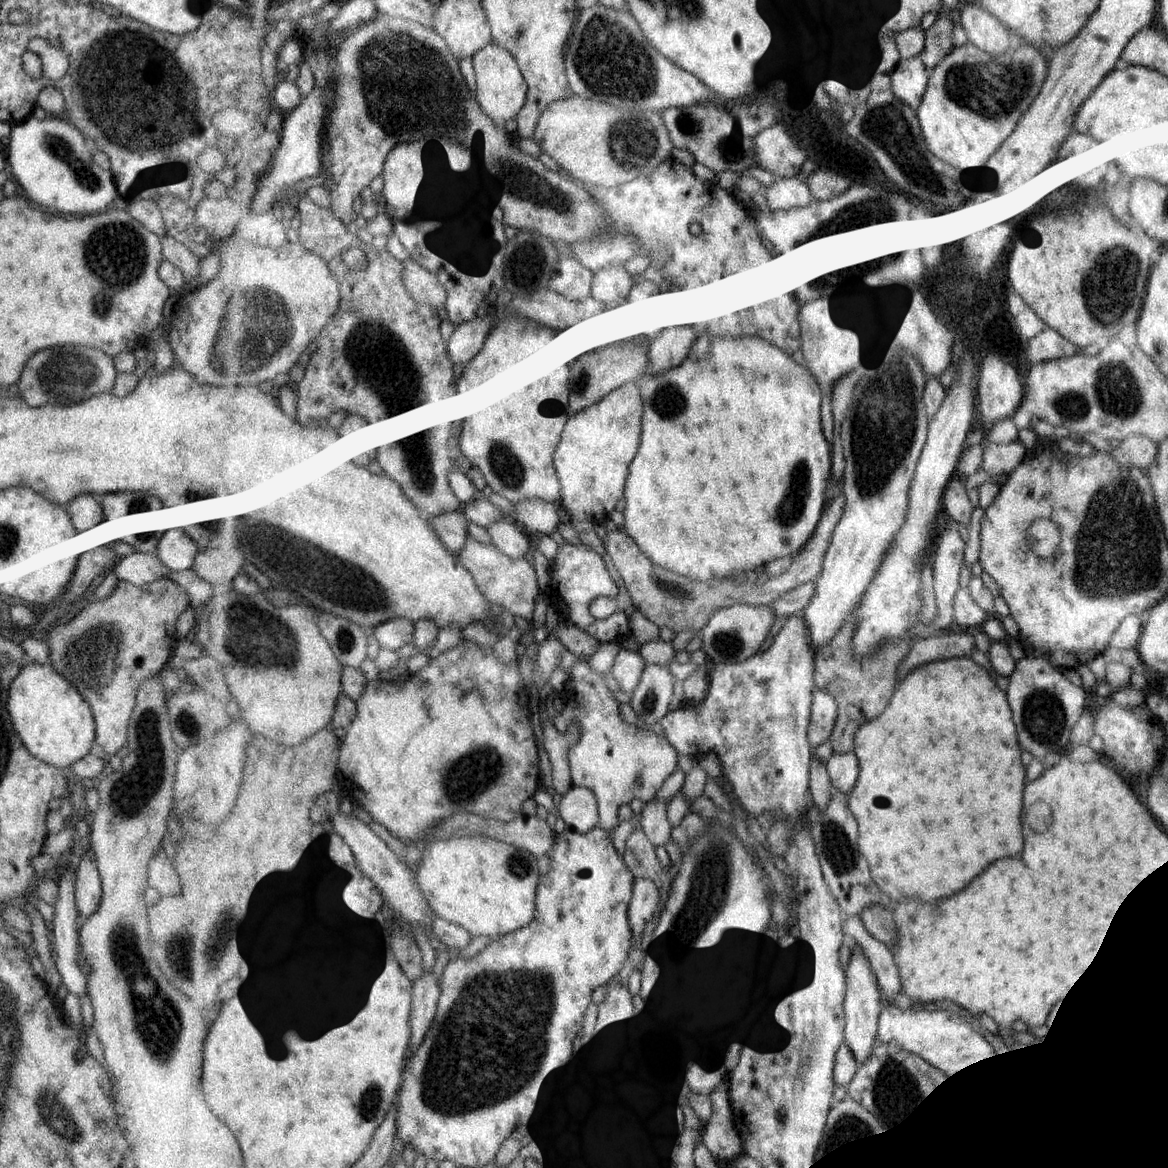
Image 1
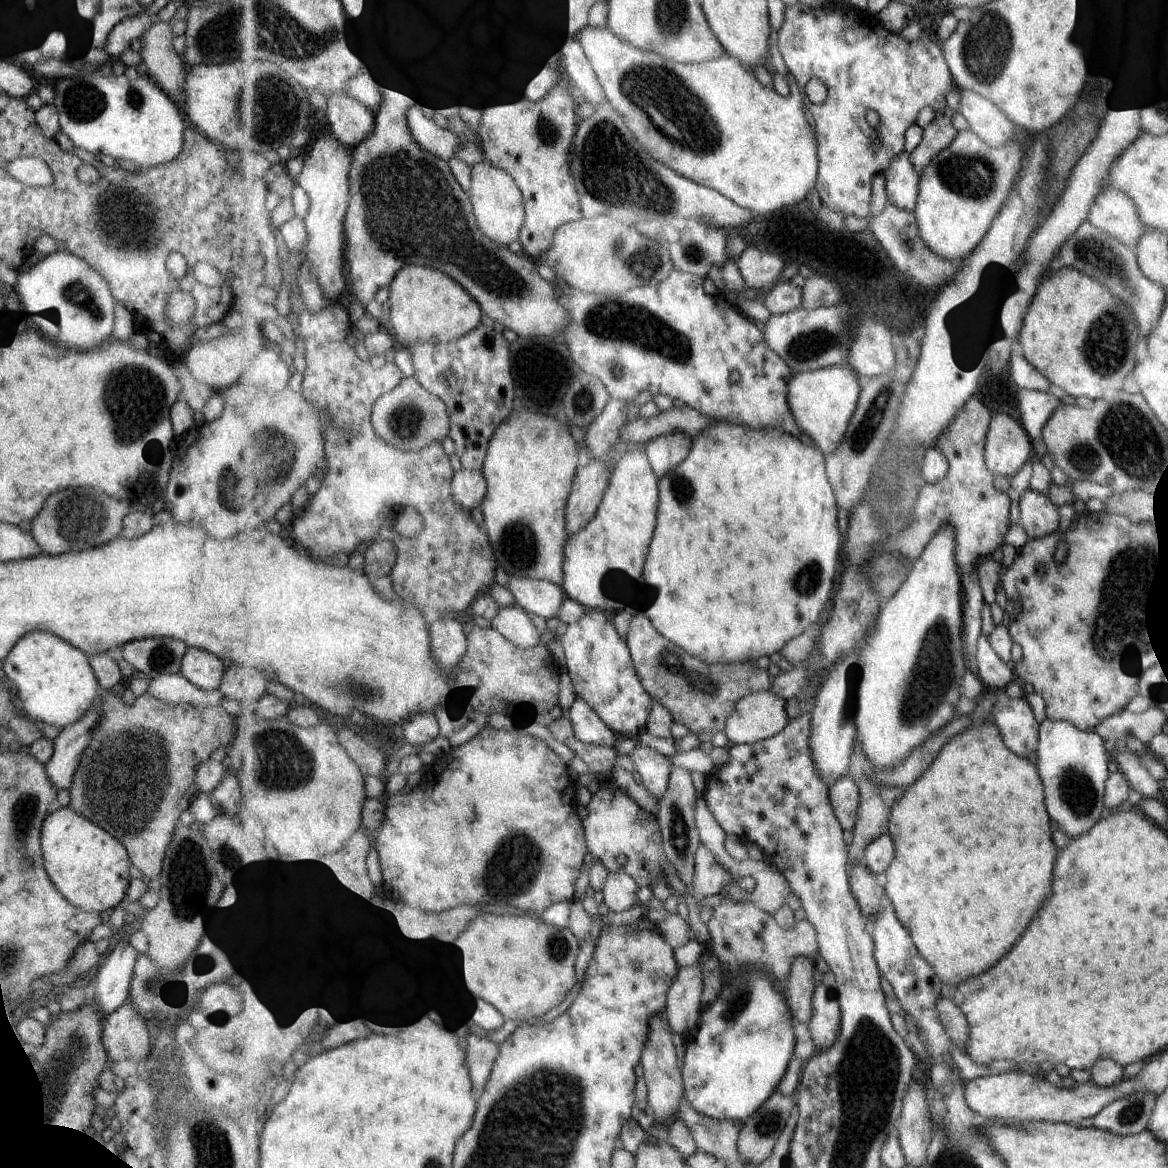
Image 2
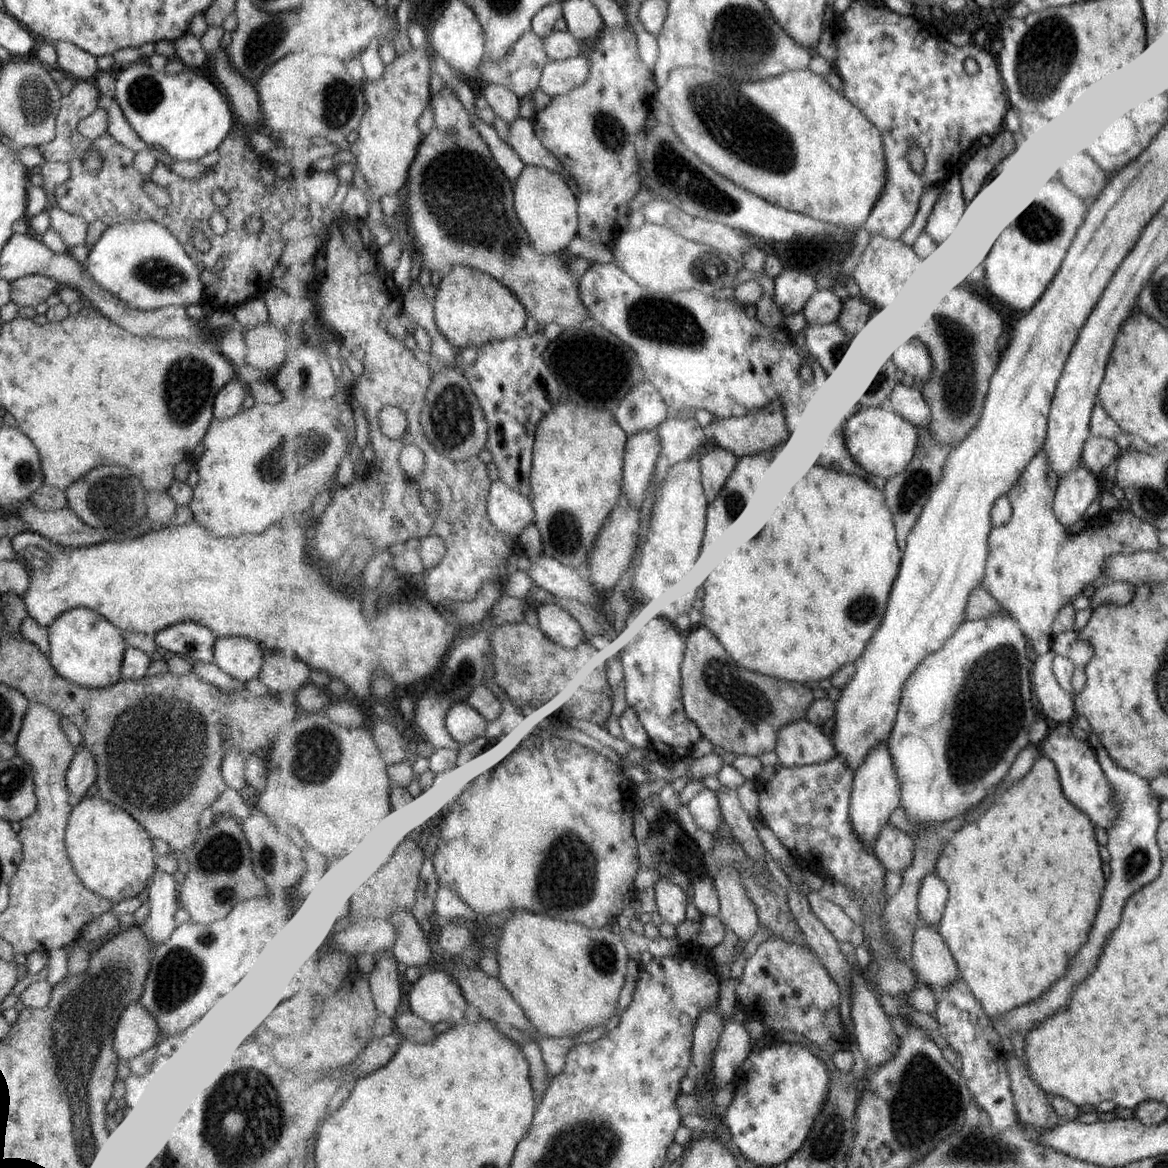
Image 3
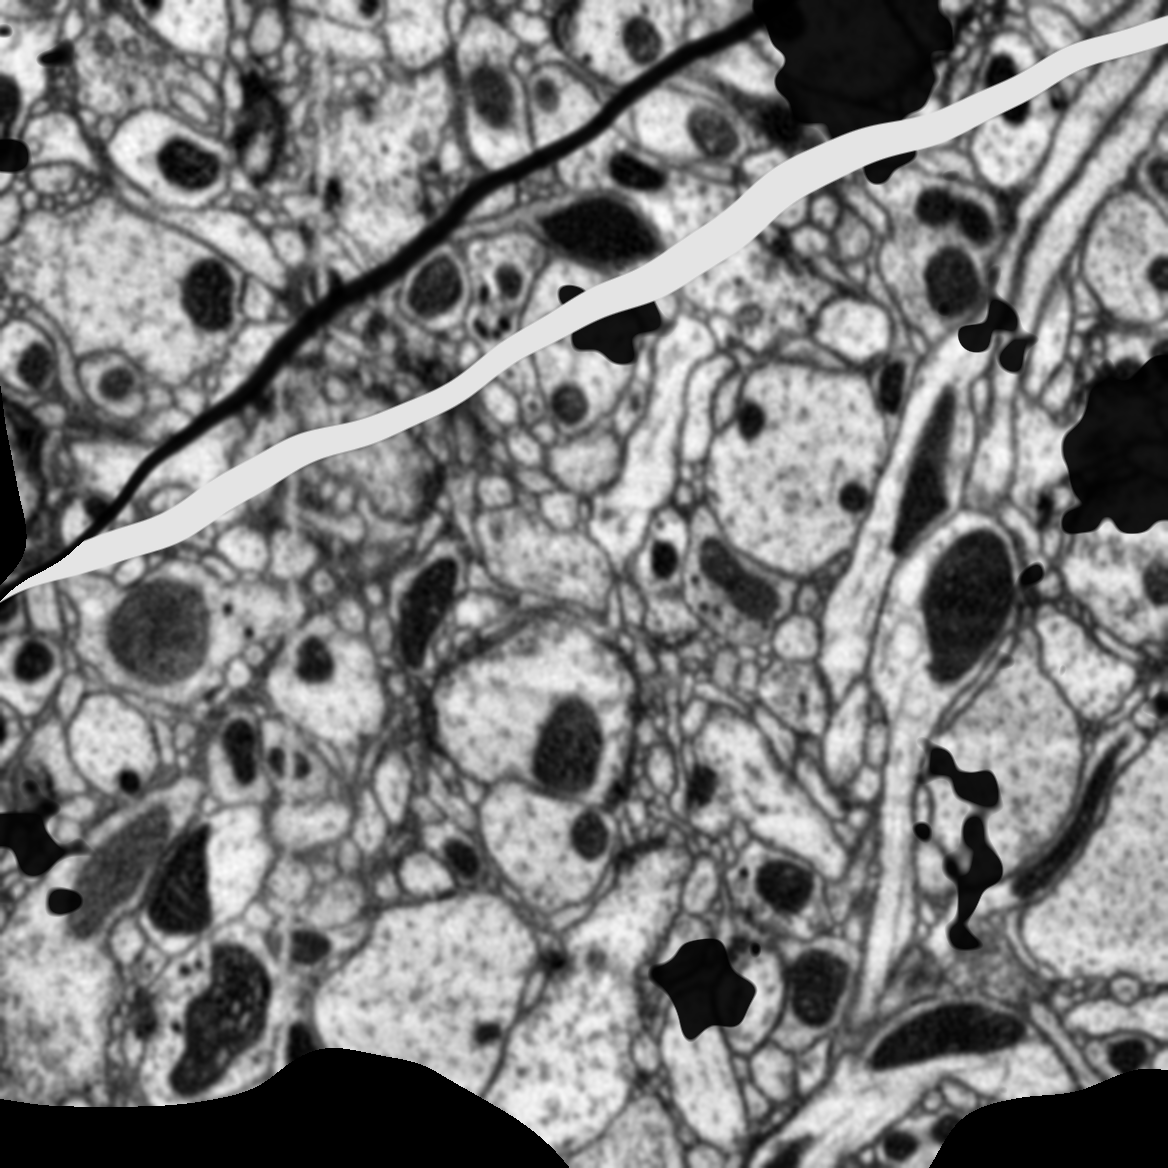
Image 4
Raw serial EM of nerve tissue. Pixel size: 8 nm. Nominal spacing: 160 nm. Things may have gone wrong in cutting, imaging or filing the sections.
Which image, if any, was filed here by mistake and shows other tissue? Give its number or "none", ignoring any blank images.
none

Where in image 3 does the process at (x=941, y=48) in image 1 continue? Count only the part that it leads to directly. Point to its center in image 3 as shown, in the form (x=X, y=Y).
(x=983, y=163)

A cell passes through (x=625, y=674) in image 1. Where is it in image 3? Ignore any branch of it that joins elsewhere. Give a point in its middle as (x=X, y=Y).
(x=706, y=811)

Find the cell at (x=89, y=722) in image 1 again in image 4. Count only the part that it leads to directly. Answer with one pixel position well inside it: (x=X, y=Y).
(x=111, y=744)

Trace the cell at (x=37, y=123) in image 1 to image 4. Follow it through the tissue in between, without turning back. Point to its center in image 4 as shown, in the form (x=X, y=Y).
(x=175, y=166)

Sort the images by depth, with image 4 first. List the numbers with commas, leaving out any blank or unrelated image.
4, 3, 2, 1

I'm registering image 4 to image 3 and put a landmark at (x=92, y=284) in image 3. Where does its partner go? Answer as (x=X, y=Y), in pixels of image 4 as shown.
(x=107, y=173)

